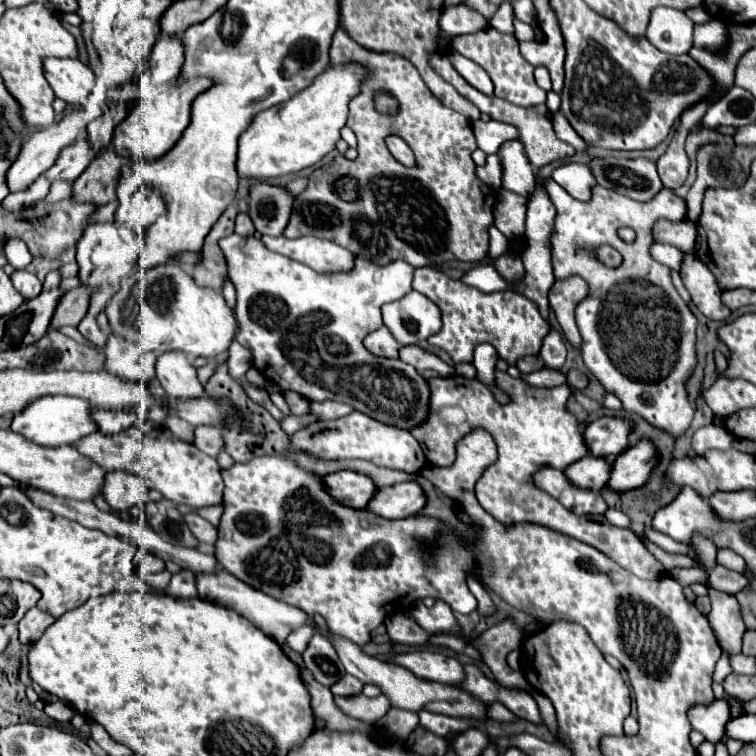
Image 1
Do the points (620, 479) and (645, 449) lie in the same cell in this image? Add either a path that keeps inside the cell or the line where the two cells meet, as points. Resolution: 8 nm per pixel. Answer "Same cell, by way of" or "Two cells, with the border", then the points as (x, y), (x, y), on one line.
Same cell, by way of (622, 466)

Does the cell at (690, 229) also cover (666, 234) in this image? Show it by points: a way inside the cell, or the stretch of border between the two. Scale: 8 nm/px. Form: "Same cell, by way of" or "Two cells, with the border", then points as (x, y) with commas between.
Same cell, by way of (673, 239)

